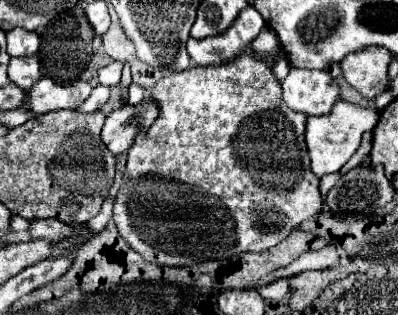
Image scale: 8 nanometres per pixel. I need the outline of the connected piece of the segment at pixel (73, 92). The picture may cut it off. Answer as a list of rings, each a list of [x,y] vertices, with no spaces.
[[[40,78],[30,90],[22,104],[24,110],[42,114],[42,112],[54,112],[62,108],[76,108],[90,96],[90,84],[88,82],[74,82],[70,86],[58,86],[48,78]]]

